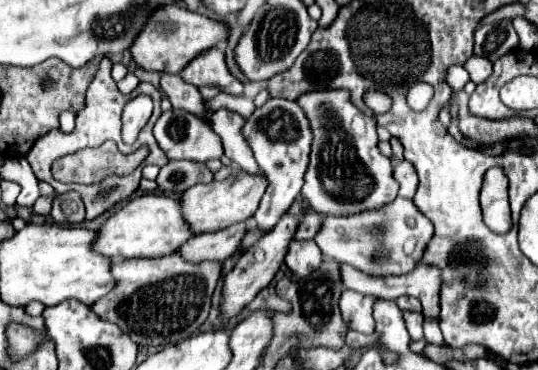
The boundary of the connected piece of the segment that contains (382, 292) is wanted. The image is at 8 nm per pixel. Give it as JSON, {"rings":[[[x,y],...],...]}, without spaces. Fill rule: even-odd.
{"rings":[[[341,265],[341,281],[345,285],[345,289],[353,289],[359,291],[363,295],[371,295],[371,297],[381,297],[381,299],[397,299],[401,295],[413,295],[421,301],[423,305],[423,315],[427,319],[439,319],[439,273],[435,271],[435,267],[417,267],[413,273],[407,275],[389,275],[389,277],[373,277],[367,275],[351,265]]]}

